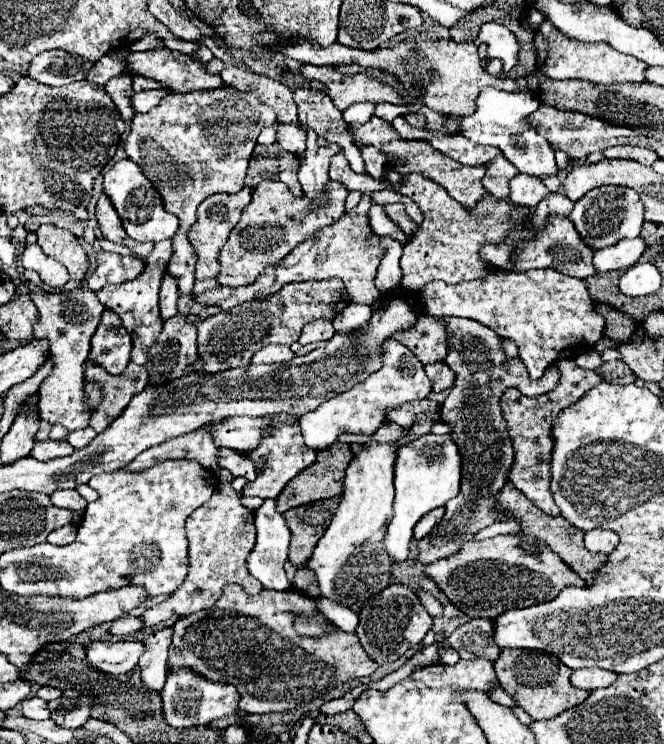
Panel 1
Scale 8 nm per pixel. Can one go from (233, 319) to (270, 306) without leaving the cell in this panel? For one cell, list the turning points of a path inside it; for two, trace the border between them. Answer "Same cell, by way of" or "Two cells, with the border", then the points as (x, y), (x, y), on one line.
Same cell, by way of (252, 321)

